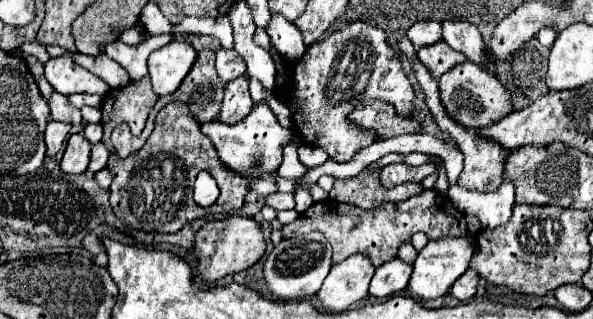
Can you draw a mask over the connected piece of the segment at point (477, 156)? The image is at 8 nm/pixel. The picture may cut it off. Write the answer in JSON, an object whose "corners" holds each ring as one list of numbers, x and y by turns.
{"corners":[[404,34,398,38,396,48,398,48,400,54,404,54,410,60,410,66,412,66,412,70,414,70,414,74,416,74,416,78,418,78,424,94,426,94,426,104,428,104,428,108,430,108,436,124,440,126,440,130,448,132,456,140,460,152,464,154,464,170,462,170,462,176,458,178,458,186,462,186,466,190,476,190,476,192,496,192,500,188,502,180,504,180,504,176,502,176,502,156,506,156,506,152,502,148,498,148,498,144,482,144,482,140,478,140,478,136,474,136,474,132,466,132,458,122,454,122,446,114,446,110,442,110,440,96,438,96,438,84,430,76,430,72,422,64,418,64,416,50,414,50,414,46,410,44,410,40]]}

